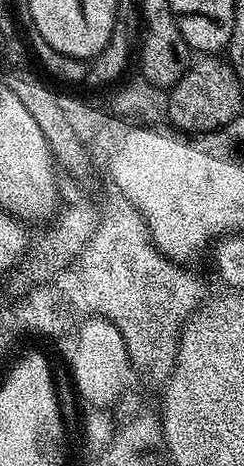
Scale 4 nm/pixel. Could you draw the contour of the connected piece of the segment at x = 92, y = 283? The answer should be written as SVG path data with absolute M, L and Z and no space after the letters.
M131 207L123 208L107 216L105 214L80 254L56 277L35 287L23 298L20 319L38 333L58 335L64 329L75 328L85 319L102 316L120 329L130 364L137 372L140 370L148 375L164 377L173 370L182 329L205 302L206 293L201 279L194 272L186 265L169 260L154 247L143 216Z

